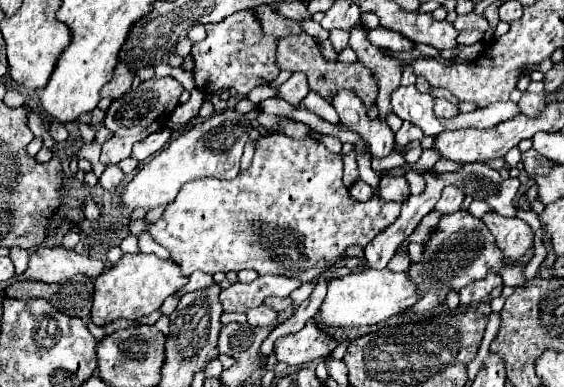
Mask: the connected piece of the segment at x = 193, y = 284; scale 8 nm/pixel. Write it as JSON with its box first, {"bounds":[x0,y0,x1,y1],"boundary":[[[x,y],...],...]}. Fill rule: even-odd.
{"bounds":[175,271,215,298],"boundary":[[[197,271],[197,273],[193,273],[188,277],[188,283],[177,291],[175,295],[181,298],[186,293],[201,290],[203,287],[211,287],[211,283],[215,283],[213,275]]]}

